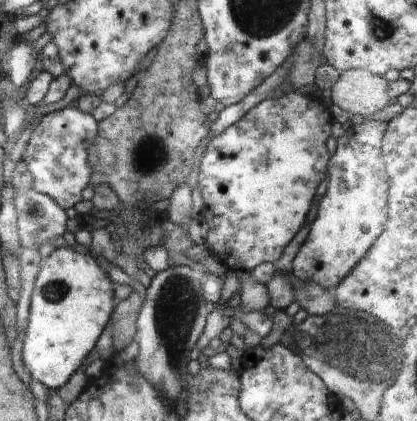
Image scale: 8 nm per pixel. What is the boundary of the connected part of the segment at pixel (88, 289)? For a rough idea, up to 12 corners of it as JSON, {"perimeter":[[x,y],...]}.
{"perimeter":[[55,249],[33,294],[24,362],[58,391],[114,310],[88,252]]}

